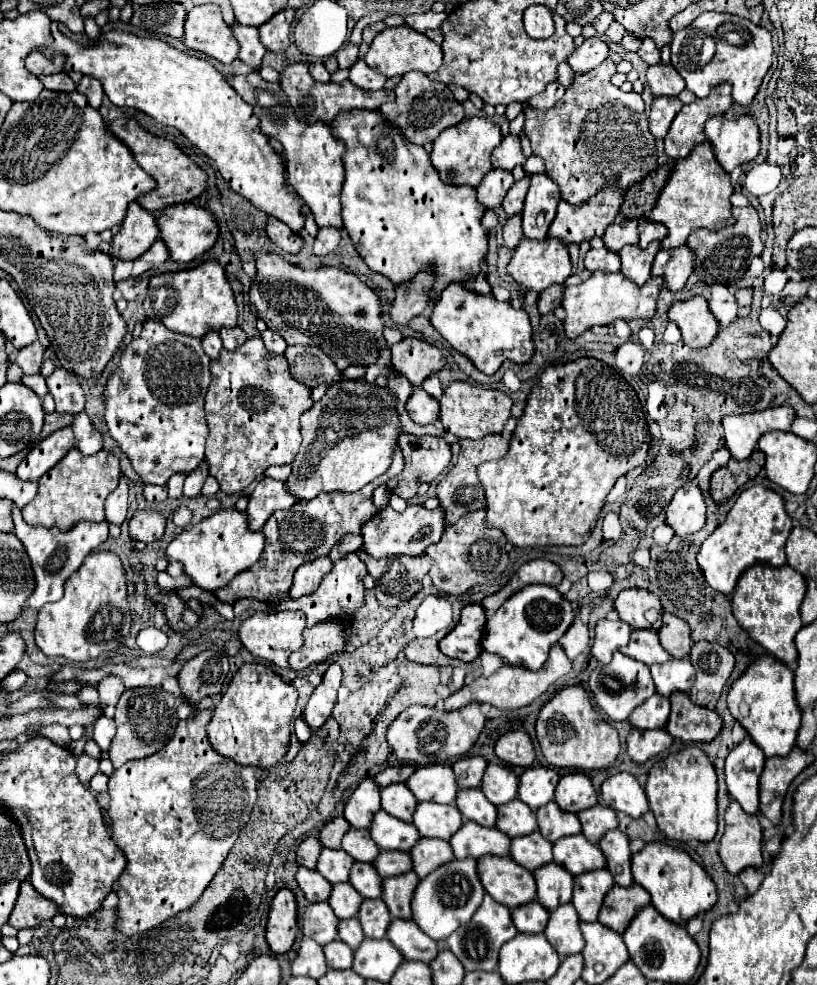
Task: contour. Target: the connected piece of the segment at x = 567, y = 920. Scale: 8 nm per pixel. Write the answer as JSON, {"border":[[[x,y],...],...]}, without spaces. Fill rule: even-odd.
{"border":[[[572,903],[560,905],[558,909],[550,913],[544,935],[560,957],[574,955],[574,953],[580,953],[580,949],[584,949],[584,937],[580,933],[580,919]]]}

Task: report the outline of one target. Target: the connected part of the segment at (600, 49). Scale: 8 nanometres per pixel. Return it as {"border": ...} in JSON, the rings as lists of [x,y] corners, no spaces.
{"border":[[[590,37],[580,47],[576,47],[576,51],[568,57],[568,65],[572,67],[574,73],[584,75],[594,67],[598,67],[606,57],[608,57],[608,45],[600,37]]]}

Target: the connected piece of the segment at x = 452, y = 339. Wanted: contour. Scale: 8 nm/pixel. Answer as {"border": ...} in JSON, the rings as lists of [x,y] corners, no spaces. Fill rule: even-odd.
{"border":[[[448,285],[434,303],[430,317],[434,329],[462,355],[466,355],[480,373],[494,375],[504,361],[524,365],[534,355],[532,327],[524,309],[500,303],[492,295],[476,295],[462,285]]]}

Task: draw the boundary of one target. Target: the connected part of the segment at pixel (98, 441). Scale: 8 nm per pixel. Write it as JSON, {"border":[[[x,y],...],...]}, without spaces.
{"border":[[[78,413],[72,421],[72,431],[74,431],[74,437],[76,437],[76,443],[74,447],[84,453],[84,455],[94,455],[102,449],[102,437],[100,437],[100,431],[94,429],[94,425],[90,423],[88,415],[86,413]]]}

